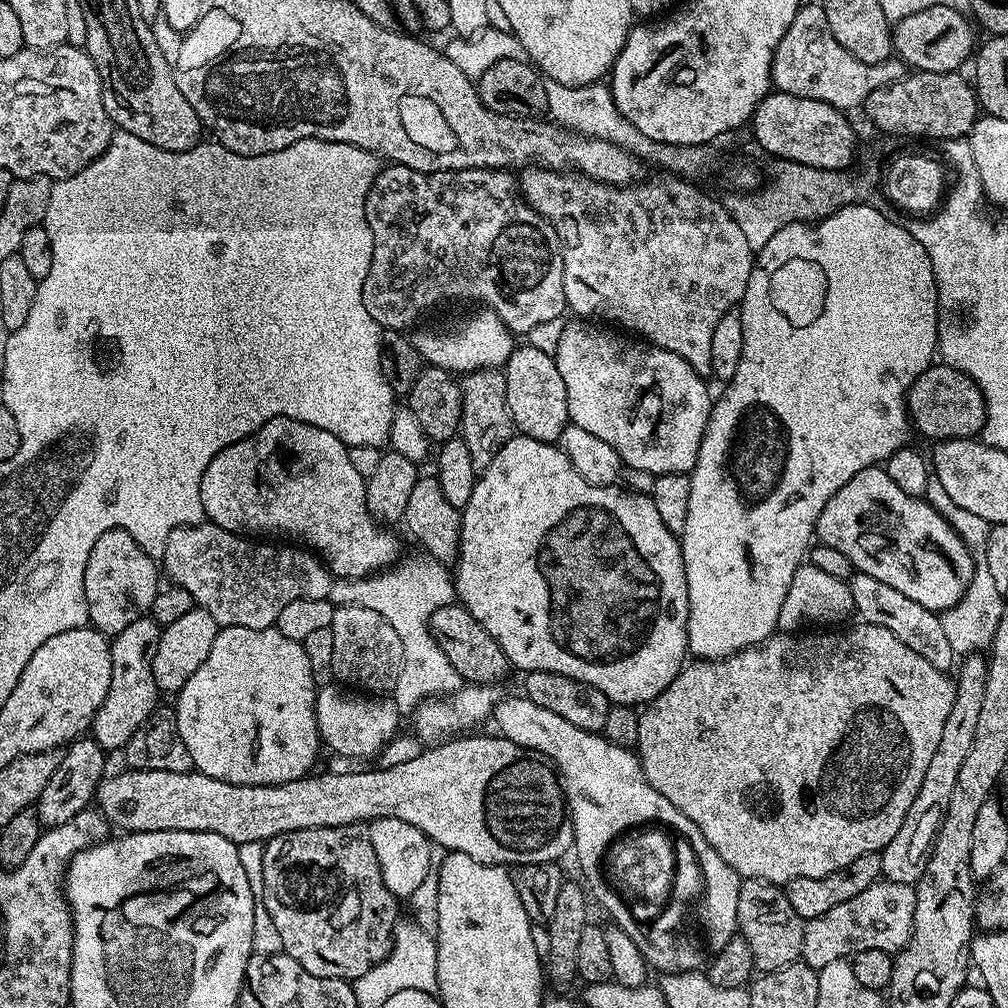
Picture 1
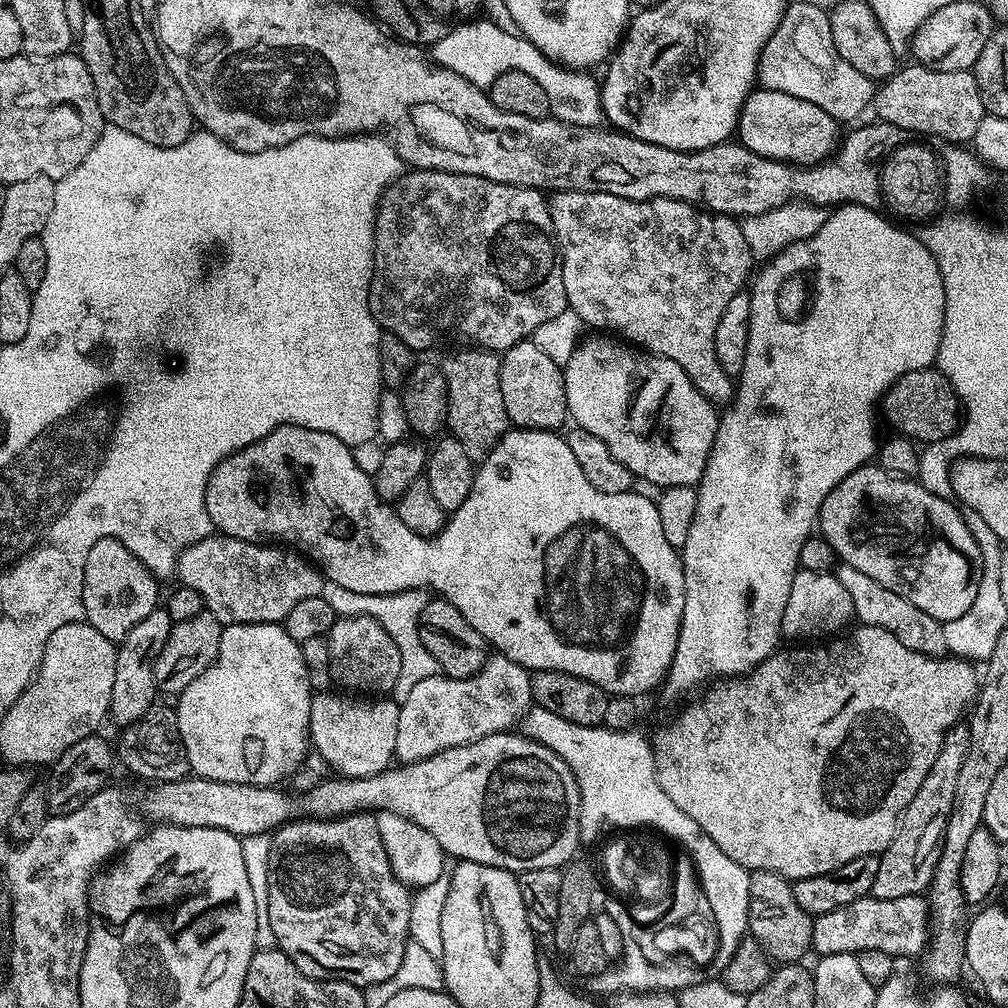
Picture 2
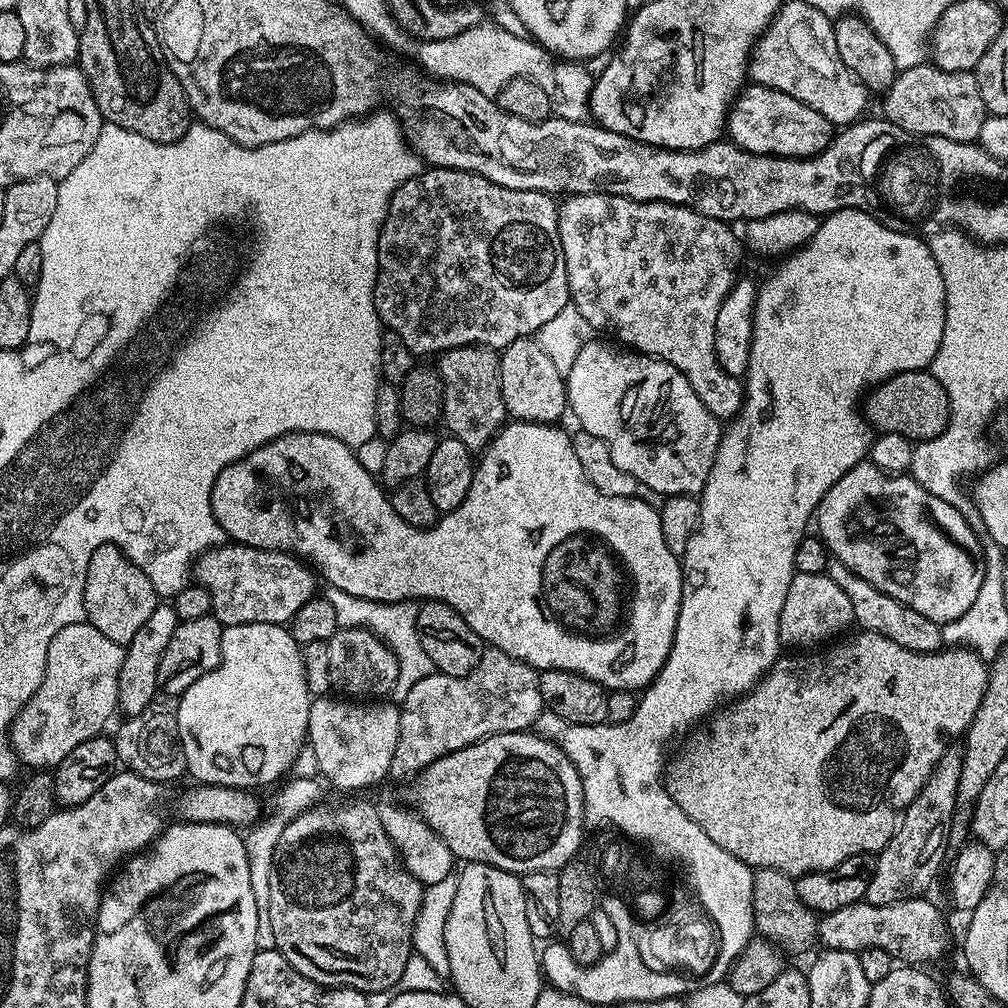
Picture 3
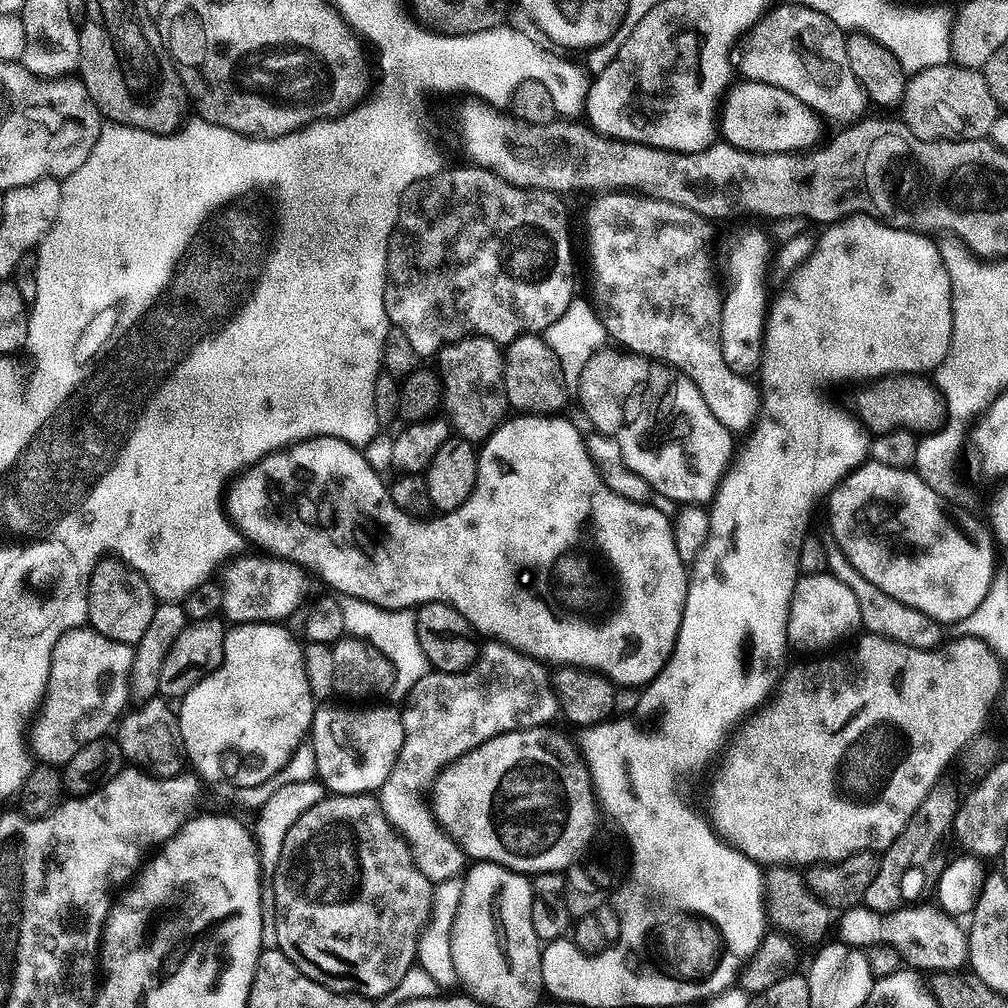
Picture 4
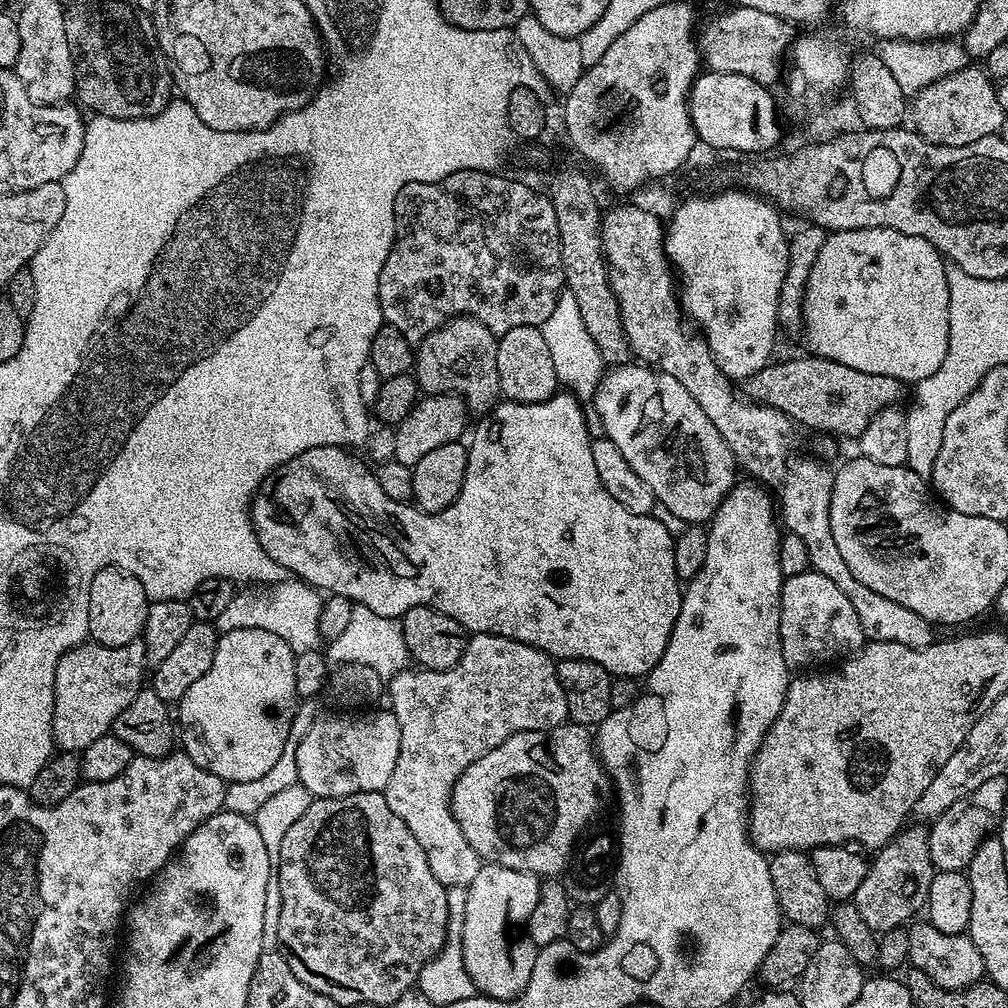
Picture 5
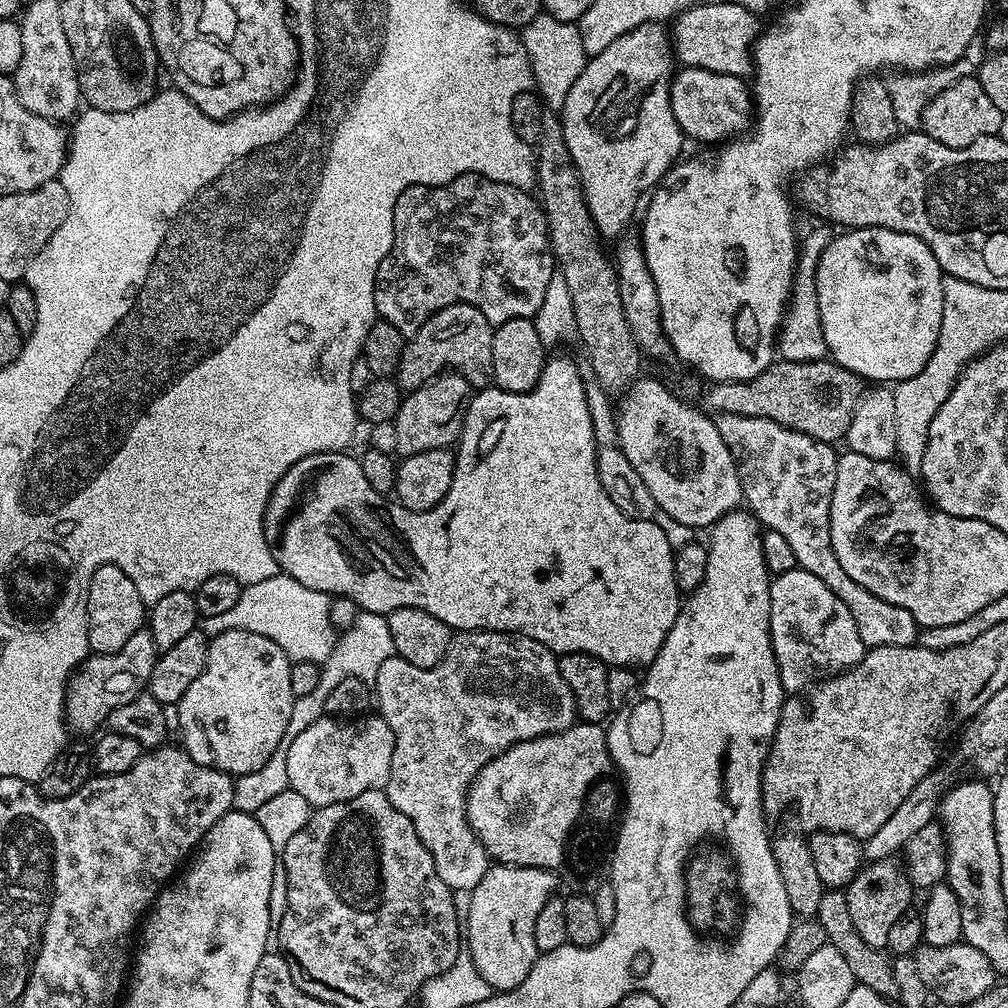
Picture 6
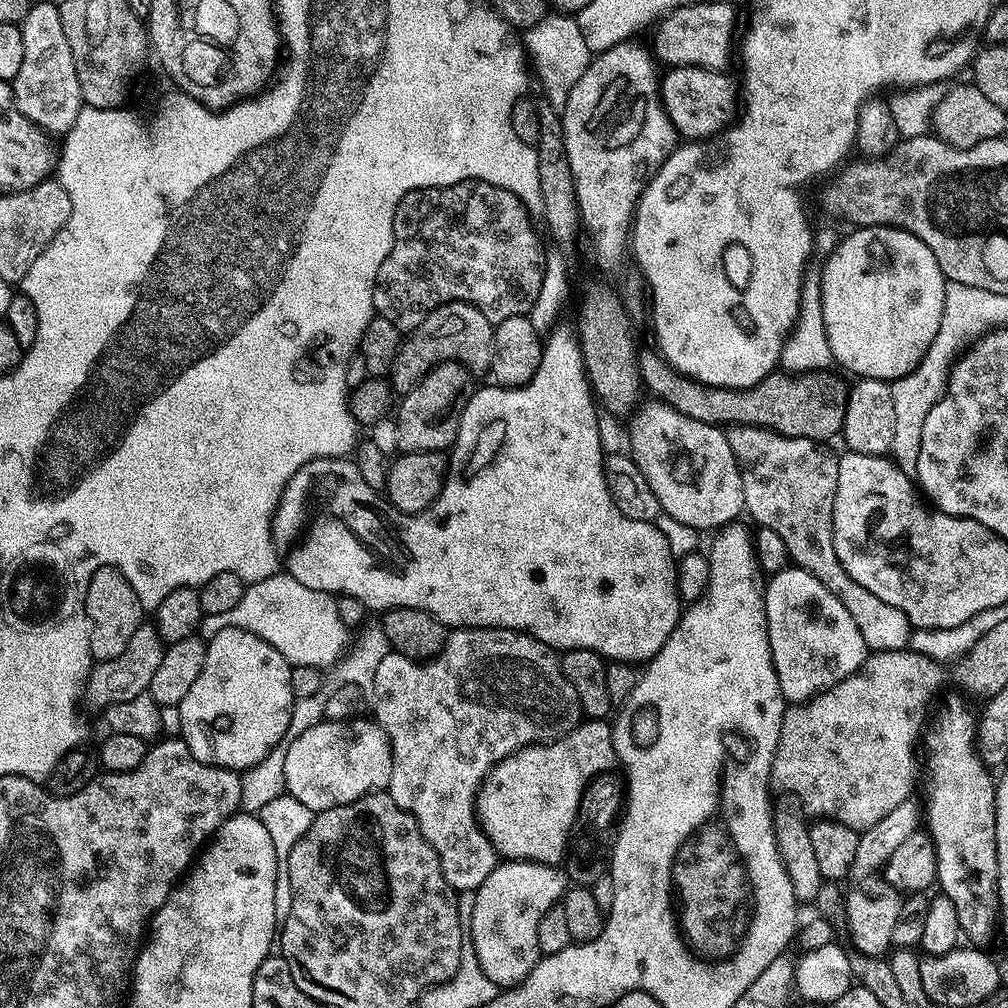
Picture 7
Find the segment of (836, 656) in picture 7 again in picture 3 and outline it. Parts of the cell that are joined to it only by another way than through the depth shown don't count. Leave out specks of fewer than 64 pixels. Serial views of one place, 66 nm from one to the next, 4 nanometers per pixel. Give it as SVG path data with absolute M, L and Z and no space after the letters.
M797 572L793 576L790 590L786 590L786 602L780 611L780 638L785 645L797 644L800 647L797 649L808 650L813 646L823 645L825 642L836 638L831 638L831 636L838 635L847 624L851 625L852 623L850 597L846 594L846 590L842 590L842 586L838 586L838 582L832 580L831 576L827 574L802 574L801 572Z

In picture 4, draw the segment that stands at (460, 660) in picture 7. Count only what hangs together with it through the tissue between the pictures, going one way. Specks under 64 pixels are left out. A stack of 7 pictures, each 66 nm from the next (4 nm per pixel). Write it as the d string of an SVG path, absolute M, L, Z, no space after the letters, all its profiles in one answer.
M488 642L479 649L476 661L462 672L429 671L418 683L407 689L408 701L402 704L400 717L404 727L402 750L396 759L390 778L380 788L378 799L386 818L395 826L401 838L408 843L418 870L433 882L457 879L465 871L466 857L436 820L430 807L430 793L441 772L462 754L474 750L482 742L520 728L543 728L557 719L556 691L552 688L549 669L533 656L514 650L508 644Z

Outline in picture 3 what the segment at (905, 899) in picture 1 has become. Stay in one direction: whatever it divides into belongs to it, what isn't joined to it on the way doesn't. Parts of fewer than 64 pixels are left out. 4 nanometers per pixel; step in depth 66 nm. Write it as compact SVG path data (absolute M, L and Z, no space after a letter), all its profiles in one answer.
M909 898L893 904L861 902L842 906L842 910L825 912L818 920L818 940L827 951L860 953L870 946L878 946L912 966L928 966L944 952L948 940L940 912L925 898Z

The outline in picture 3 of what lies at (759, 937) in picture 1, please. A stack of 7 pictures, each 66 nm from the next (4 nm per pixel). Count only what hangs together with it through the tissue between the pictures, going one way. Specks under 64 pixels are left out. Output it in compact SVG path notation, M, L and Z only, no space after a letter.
M757 868L752 877L752 918L754 928L764 939L777 944L785 953L808 952L812 947L818 944L818 916L811 908L798 898L798 890L793 877L786 872L779 872L773 868Z

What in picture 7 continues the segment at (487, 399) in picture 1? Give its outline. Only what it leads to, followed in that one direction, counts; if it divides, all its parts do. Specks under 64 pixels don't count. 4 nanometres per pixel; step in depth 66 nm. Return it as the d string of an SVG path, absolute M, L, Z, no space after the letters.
M450 302L435 308L423 322L413 328L400 341L400 349L392 363L390 387L393 393L403 394L414 390L414 386L425 374L447 360L457 360L473 373L487 373L492 367L493 321L482 314L473 304Z

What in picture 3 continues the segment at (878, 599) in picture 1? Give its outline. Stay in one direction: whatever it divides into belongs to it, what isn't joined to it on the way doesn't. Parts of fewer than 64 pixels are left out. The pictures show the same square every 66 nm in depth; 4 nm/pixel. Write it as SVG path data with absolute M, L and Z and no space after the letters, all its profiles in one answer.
M829 563L827 575L831 576L834 582L838 582L838 586L842 586L842 590L846 590L846 594L850 597L853 621L857 625L860 623L859 627L863 631L882 634L886 638L890 638L890 642L898 642L898 646L906 646L906 650L941 651L944 639L940 633L940 625L935 624L930 618L926 618L926 614L918 614L918 610L910 610L910 606L898 602L898 598L890 598L890 594L882 594L882 590L870 586L870 582L866 582L866 578L858 578L842 563Z

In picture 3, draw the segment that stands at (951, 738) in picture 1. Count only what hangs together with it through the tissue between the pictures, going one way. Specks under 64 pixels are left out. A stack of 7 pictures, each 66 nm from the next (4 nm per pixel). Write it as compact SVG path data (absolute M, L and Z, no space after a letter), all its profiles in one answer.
M952 746L937 762L926 786L905 810L900 827L876 856L876 869L874 878L870 878L867 903L893 904L899 900L916 898L923 893L920 891L924 884L931 882L932 875L940 864L940 847L945 847L948 829L952 826L952 816L956 812L956 791L963 761L961 749Z

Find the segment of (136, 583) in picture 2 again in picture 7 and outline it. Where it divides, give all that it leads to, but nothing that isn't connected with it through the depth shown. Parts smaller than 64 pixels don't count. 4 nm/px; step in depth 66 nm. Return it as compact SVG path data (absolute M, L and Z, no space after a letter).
M110 566L94 570L90 586L86 590L84 614L90 621L90 627L87 629L88 649L96 662L118 658L118 654L126 650L130 638L134 638L134 630L138 630L146 616L145 609L141 608L138 602L138 594L134 594L130 582L126 582L126 578L118 569Z

